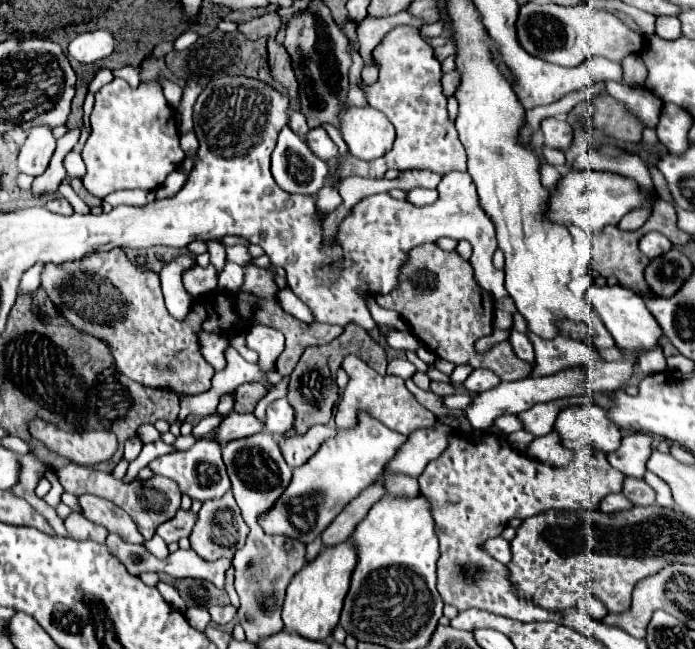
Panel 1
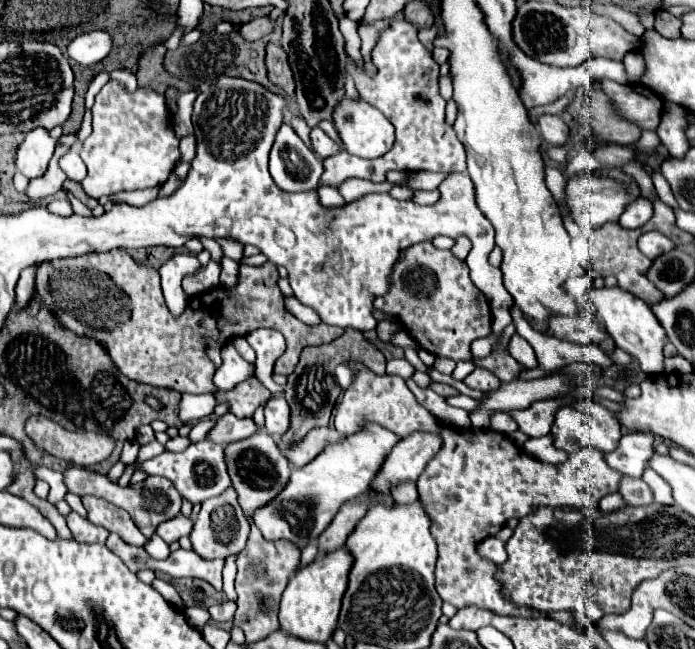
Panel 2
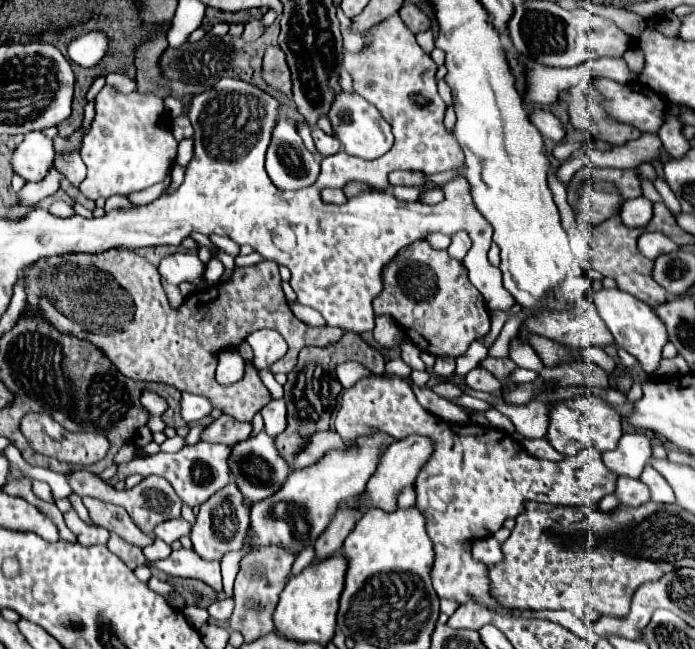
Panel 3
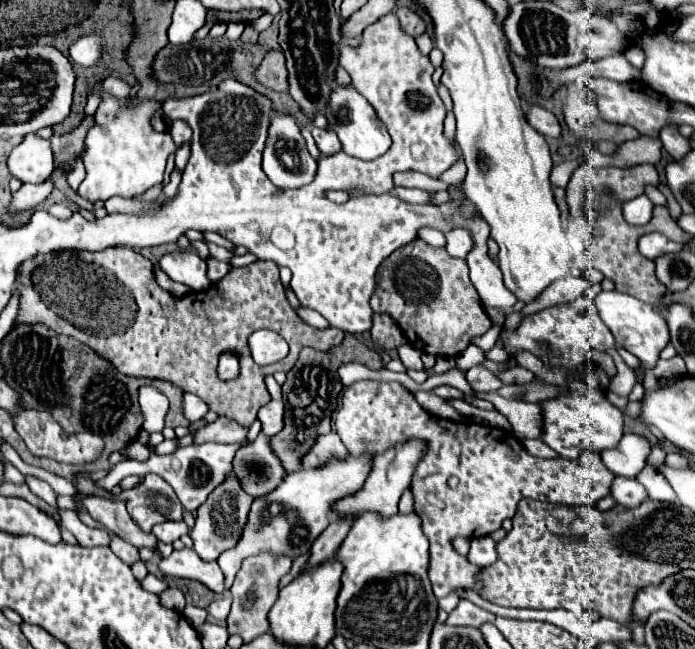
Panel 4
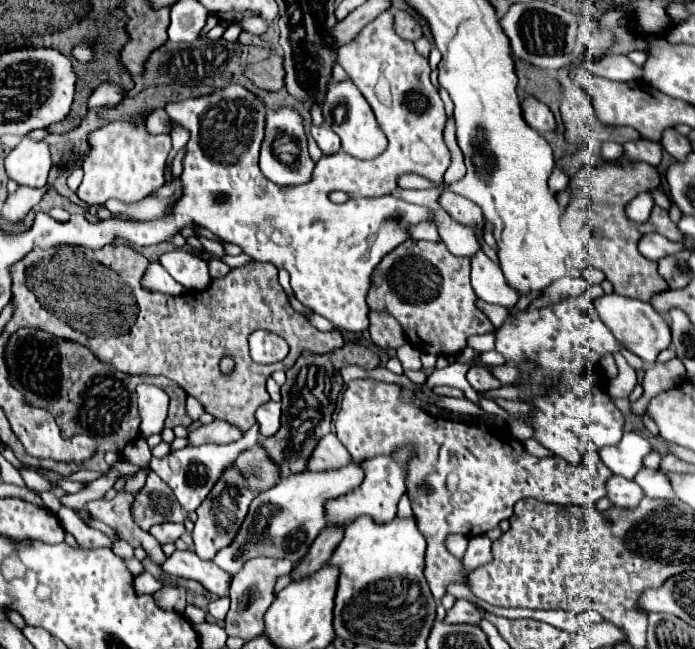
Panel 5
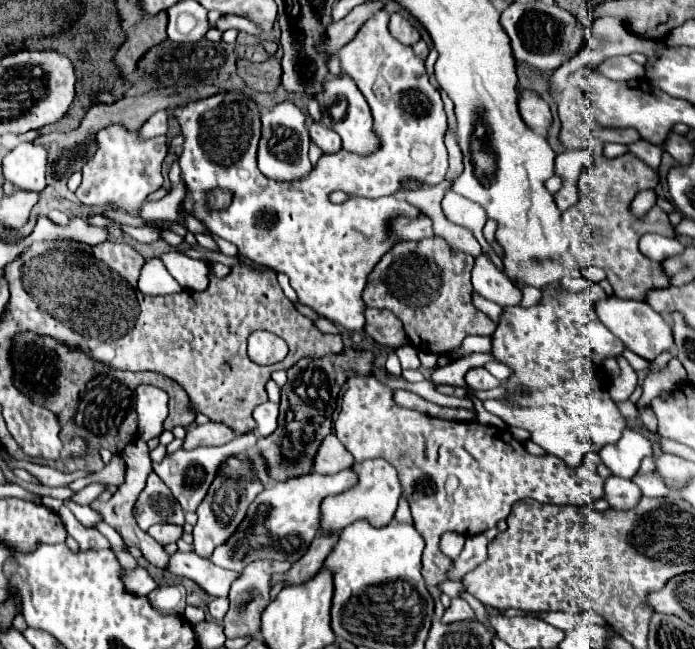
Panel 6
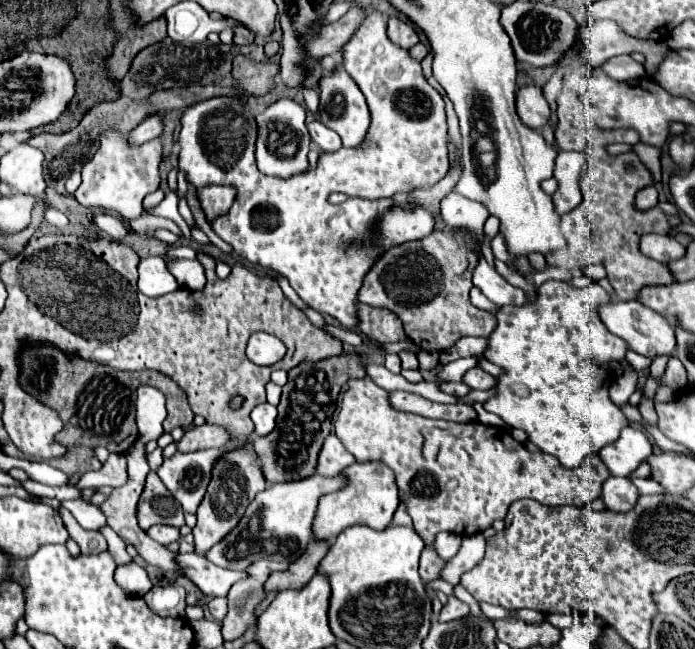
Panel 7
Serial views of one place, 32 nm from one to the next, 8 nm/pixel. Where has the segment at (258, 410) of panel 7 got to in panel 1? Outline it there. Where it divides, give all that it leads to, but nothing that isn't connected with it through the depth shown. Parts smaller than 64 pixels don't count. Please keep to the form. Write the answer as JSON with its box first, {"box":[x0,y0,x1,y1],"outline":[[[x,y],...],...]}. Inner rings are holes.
{"box":[266,398,296,436],"outline":[[[286,398],[276,400],[266,410],[266,430],[270,430],[274,436],[278,436],[292,428],[294,418],[296,418],[296,414],[292,412],[292,406],[288,404],[288,400]]]}

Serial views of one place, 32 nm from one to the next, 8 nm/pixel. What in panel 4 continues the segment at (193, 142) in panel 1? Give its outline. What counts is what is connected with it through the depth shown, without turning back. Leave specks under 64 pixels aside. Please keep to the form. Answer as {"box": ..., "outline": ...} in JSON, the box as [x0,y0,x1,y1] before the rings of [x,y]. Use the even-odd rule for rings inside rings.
{"box":[175,142,190,171],"outline":[[[189,142],[183,144],[175,153],[175,168],[183,171],[190,156]]]}

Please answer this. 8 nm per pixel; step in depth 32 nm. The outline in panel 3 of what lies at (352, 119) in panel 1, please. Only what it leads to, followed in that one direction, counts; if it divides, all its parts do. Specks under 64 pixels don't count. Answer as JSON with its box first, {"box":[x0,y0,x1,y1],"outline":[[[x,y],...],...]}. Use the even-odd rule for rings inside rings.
{"box":[328,92,394,160],"outline":[[[340,92],[334,100],[332,110],[330,110],[328,116],[330,116],[330,122],[334,126],[334,132],[338,134],[338,140],[342,142],[344,150],[350,156],[358,156],[358,158],[364,158],[364,160],[374,160],[374,158],[380,158],[382,154],[386,154],[394,144],[390,124],[380,116],[380,112],[376,108],[372,108],[372,104],[368,104],[358,94]]]}

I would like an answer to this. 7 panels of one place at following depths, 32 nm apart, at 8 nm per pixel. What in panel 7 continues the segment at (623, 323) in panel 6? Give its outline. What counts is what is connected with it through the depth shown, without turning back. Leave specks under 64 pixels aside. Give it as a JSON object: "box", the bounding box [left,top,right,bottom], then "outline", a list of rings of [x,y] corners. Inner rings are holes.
{"box":[598,300,676,358],"outline":[[[630,300],[630,302],[608,302],[602,304],[598,308],[600,318],[605,324],[606,328],[616,334],[618,338],[622,338],[630,350],[648,356],[648,358],[656,358],[662,354],[672,354],[674,346],[676,346],[676,338],[674,338],[674,326],[660,316],[658,312],[650,310],[648,306],[640,304],[638,300]]]}

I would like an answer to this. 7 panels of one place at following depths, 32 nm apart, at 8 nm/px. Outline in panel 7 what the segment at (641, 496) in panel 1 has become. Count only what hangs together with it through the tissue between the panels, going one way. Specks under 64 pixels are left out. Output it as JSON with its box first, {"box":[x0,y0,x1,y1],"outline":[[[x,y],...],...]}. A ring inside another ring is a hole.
{"box":[602,476,640,512],"outline":[[[610,476],[604,482],[604,488],[602,488],[602,500],[604,500],[606,508],[614,510],[614,512],[628,512],[628,510],[632,510],[636,506],[638,496],[640,496],[638,488],[628,478]]]}

